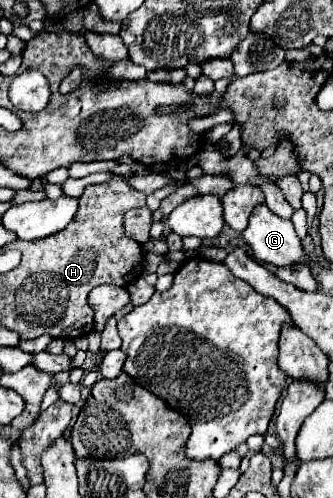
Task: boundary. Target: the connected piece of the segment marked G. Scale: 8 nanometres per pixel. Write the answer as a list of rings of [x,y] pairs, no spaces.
[[[267,205],[255,207],[243,239],[251,245],[255,257],[273,267],[289,267],[295,263],[311,265],[301,239],[289,219],[281,219]]]

